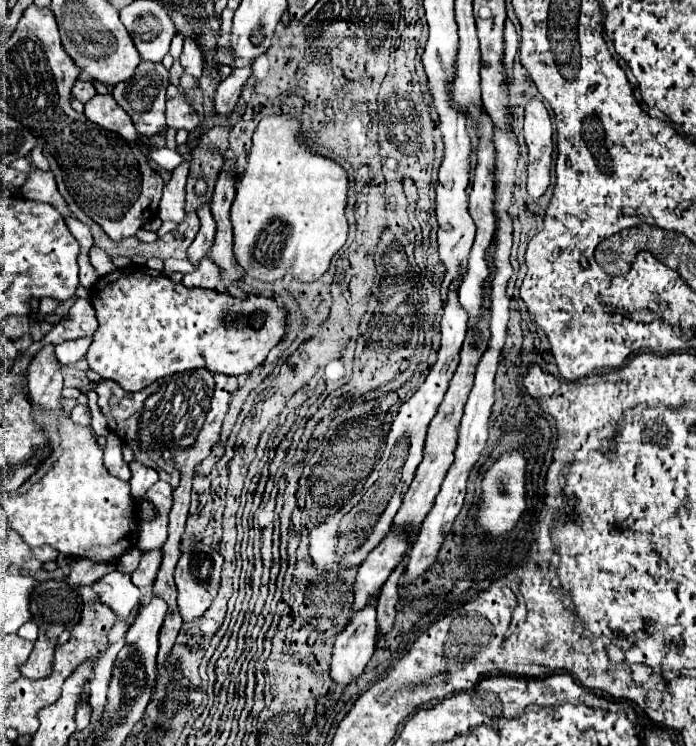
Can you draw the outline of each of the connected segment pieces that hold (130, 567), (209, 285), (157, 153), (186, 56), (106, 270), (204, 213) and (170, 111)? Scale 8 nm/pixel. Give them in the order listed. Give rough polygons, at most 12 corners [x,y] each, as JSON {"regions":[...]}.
{"regions":[[[126,552],[116,564],[118,572],[132,574],[142,552]],[[204,258],[182,278],[186,288],[214,290],[218,284],[216,264]],[[142,148],[160,168],[174,172],[182,162],[176,150]],[[194,38],[184,42],[180,60],[190,76],[202,74],[202,52]],[[98,246],[88,256],[98,276],[116,270],[112,258]],[[208,204],[198,210],[202,222],[188,248],[194,266],[208,254],[214,240],[214,218]],[[172,84],[166,92],[168,126],[192,132],[198,112]]]}

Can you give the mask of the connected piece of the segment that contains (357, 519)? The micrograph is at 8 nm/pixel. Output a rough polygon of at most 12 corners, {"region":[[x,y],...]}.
{"region":[[448,286],[438,360],[400,406],[378,466],[310,530],[318,572],[360,566],[422,462],[468,314]]}

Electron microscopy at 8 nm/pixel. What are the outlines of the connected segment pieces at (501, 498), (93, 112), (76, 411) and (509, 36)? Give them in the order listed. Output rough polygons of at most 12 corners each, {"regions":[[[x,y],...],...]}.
{"regions":[[[522,450],[486,472],[476,522],[500,536],[526,502]],[[110,94],[88,100],[92,124],[140,142],[132,120]],[[76,404],[70,412],[70,418],[76,424],[90,426],[88,406]],[[510,20],[504,28],[504,68],[512,82],[512,62],[518,52],[518,34]]]}

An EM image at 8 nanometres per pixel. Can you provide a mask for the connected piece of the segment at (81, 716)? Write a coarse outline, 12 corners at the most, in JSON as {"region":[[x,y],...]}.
{"region":[[90,704],[76,706],[76,726],[84,730],[90,722]]}

